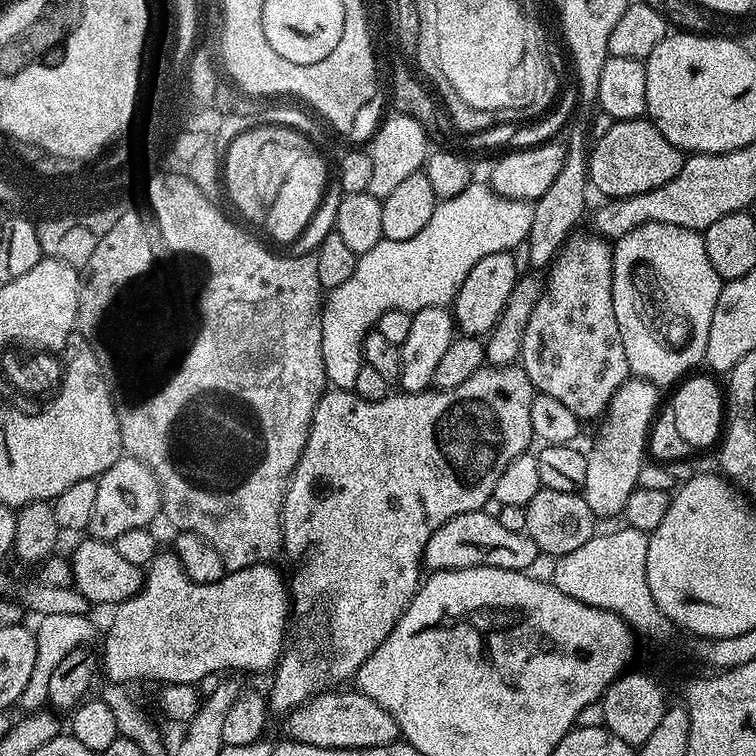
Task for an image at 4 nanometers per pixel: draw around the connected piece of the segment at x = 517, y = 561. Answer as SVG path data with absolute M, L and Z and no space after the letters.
M479 511L458 514L450 518L450 522L440 526L430 538L430 542L426 542L422 564L425 569L432 572L474 566L494 566L502 570L522 572L531 569L536 556L540 555L540 548L527 532L505 530L497 517L490 517Z

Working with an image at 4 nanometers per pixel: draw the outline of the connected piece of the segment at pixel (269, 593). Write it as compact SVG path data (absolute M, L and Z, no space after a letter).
M157 551L156 557L148 565L144 572L144 585L140 587L140 592L134 594L129 600L124 600L115 605L112 621L108 624L108 633L104 636L104 660L102 656L102 672L108 675L107 679L114 684L131 685L131 680L161 680L161 685L171 684L192 684L199 685L208 676L216 676L224 672L227 668L237 668L240 672L265 672L271 673L276 665L280 663L280 658L284 654L286 641L284 641L284 627L288 624L290 617L290 588L280 577L280 572L276 566L269 566L267 563L255 564L253 568L243 568L237 572L228 572L218 582L209 584L199 584L194 582L184 574L184 567L178 562L175 551Z

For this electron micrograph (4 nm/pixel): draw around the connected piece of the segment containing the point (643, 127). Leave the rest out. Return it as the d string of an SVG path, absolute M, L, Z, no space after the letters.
M647 118L638 120L617 120L610 126L610 131L601 140L591 145L586 156L586 167L591 187L596 188L604 195L604 198L619 198L633 196L634 194L646 194L674 178L678 170L684 165L685 153L675 148L667 138L660 133L655 124Z

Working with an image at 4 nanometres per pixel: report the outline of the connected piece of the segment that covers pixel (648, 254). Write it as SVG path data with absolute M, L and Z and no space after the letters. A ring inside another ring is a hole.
M643 224L615 241L612 266L616 269L614 278L617 282L612 287L614 318L618 318L618 334L622 334L629 373L657 386L675 385L695 369L692 367L696 363L699 365L703 361L706 338L710 334L710 318L714 318L714 306L718 306L718 294L722 287L718 270L710 266L703 235L682 226ZM632 260L656 260L656 268L660 268L660 272L668 272L668 280L676 284L676 292L680 292L680 300L684 300L684 308L692 312L692 324L696 324L696 340L692 340L692 348L688 348L688 352L680 352L680 356L676 356L676 352L664 352L660 344L652 344L652 336L644 332L644 324L636 324L636 308L628 304L628 300L632 300L632 288L623 283L628 279L624 270L632 264Z

